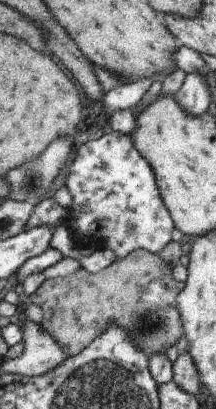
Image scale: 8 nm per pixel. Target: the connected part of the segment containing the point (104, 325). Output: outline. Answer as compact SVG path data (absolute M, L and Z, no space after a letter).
M139 248L132 251L128 257L117 259L100 273L90 273L88 269L80 268L76 273L65 277L45 280L29 297L29 301L37 303L43 311L43 328L58 341L67 357L76 356L87 349L92 342L110 329L110 325L120 325L132 337L132 341L147 353L148 357L165 350L180 341L184 336L183 321L178 309L178 297L183 293L185 283L169 281L172 269L160 255Z

